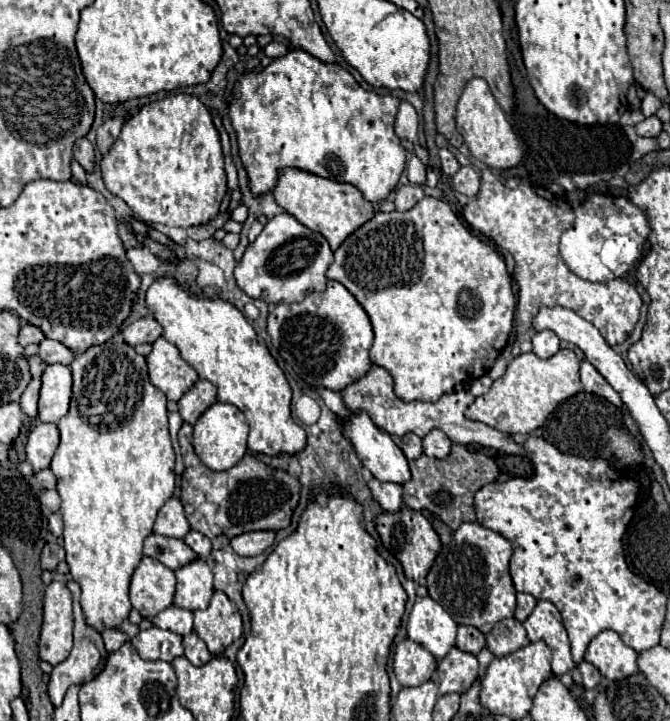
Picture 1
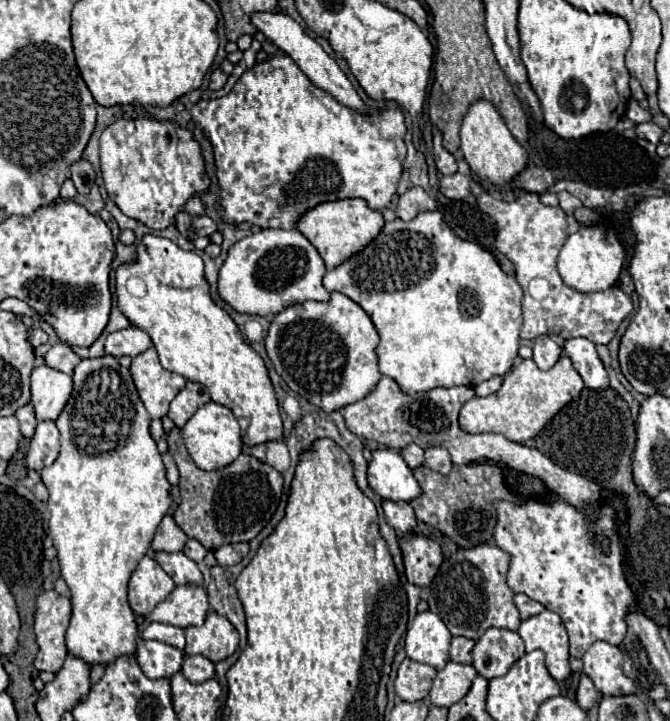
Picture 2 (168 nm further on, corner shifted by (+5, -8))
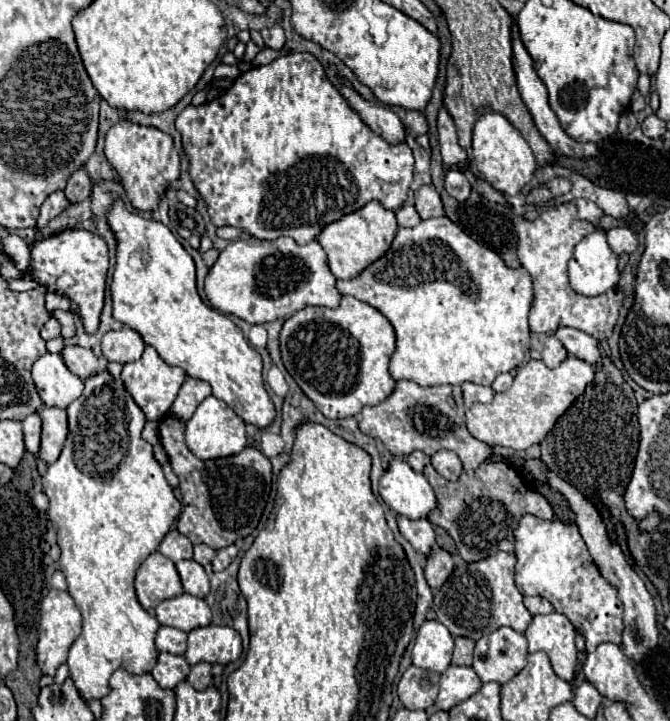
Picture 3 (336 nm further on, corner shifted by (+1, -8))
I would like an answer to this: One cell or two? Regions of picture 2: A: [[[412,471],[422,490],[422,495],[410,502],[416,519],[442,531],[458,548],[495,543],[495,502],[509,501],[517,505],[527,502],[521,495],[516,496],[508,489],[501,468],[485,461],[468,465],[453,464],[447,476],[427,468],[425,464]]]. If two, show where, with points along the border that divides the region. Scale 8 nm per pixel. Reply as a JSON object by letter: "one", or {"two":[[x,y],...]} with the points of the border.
{"A":"one"}

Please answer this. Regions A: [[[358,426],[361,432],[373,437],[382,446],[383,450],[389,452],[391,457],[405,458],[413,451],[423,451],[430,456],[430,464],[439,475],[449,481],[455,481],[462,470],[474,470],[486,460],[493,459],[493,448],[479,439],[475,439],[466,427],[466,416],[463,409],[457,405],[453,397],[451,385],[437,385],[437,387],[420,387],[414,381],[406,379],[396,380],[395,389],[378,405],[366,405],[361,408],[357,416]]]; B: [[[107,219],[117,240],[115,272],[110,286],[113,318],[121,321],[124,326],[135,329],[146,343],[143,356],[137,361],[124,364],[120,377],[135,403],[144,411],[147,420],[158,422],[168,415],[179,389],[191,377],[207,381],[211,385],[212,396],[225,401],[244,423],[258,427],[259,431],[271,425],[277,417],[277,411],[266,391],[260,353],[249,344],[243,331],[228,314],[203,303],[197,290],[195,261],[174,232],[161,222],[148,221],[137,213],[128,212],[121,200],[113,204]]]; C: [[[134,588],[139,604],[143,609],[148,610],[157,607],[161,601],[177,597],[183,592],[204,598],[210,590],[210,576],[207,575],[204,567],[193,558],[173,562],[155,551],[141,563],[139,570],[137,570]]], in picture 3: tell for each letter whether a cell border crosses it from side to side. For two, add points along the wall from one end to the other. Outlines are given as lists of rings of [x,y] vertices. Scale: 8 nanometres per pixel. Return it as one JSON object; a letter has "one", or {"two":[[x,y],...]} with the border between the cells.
{"A":{"two":[[430,456],[439,449],[450,449],[458,457],[462,469]]},"B":{"two":[[146,346],[150,345],[168,364],[178,366],[188,376]]},"C":{"two":[[174,562],[174,567],[178,572],[178,577],[184,591]]}}

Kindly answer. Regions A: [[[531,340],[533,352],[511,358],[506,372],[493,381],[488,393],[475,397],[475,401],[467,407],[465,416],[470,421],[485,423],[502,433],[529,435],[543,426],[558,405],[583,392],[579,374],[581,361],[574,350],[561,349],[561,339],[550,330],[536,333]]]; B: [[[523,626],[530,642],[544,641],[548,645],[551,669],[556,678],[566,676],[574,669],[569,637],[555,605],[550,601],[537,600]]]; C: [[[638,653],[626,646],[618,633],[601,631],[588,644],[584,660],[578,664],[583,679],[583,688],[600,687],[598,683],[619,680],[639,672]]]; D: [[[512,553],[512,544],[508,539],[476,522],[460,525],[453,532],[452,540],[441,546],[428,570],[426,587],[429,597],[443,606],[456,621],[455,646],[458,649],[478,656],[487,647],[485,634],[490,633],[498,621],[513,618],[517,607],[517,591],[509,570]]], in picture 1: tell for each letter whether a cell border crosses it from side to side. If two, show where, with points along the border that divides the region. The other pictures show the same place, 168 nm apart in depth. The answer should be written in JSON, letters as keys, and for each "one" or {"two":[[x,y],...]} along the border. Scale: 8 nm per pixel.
{"A":{"two":[[560,349],[547,358],[541,358],[533,352]]},"B":"one","C":{"two":[[584,660],[591,662],[604,679]]},"D":{"two":[[458,626],[460,624],[475,626],[485,633]]}}

